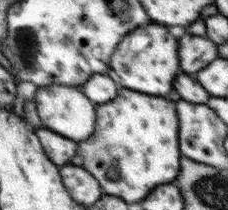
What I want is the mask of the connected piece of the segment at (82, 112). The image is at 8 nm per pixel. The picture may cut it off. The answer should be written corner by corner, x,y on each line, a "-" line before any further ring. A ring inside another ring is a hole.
61,84
41,86
37,88
34,100
38,115
45,128
77,143
93,134
93,129
95,129
95,103
91,103
91,99
82,90
78,90
76,86

